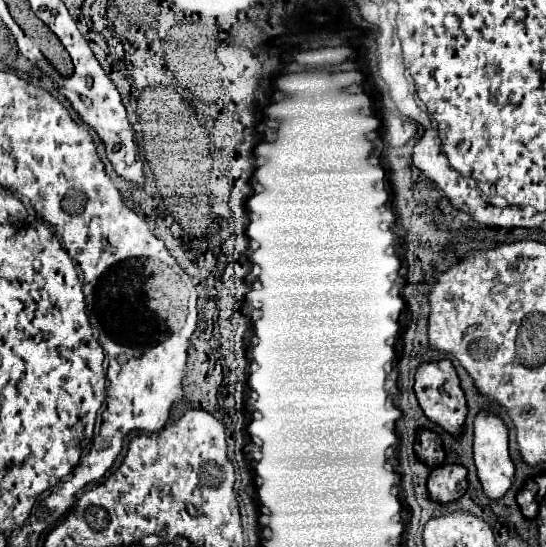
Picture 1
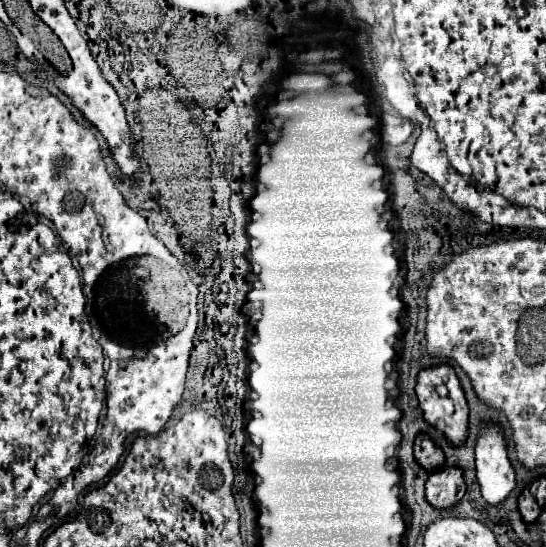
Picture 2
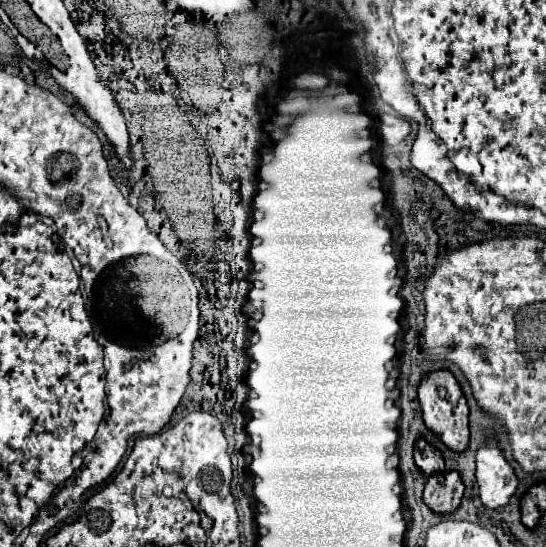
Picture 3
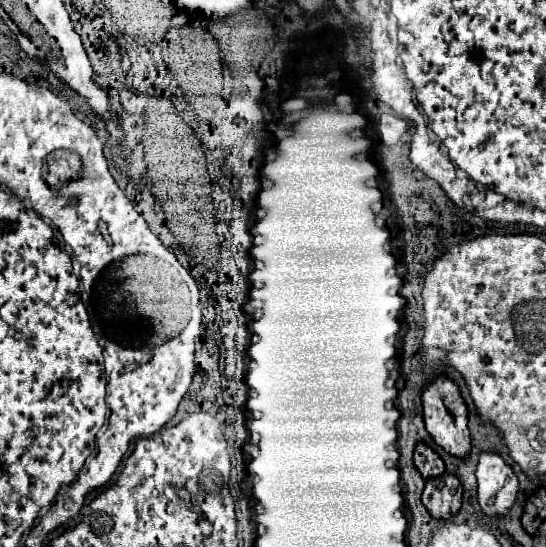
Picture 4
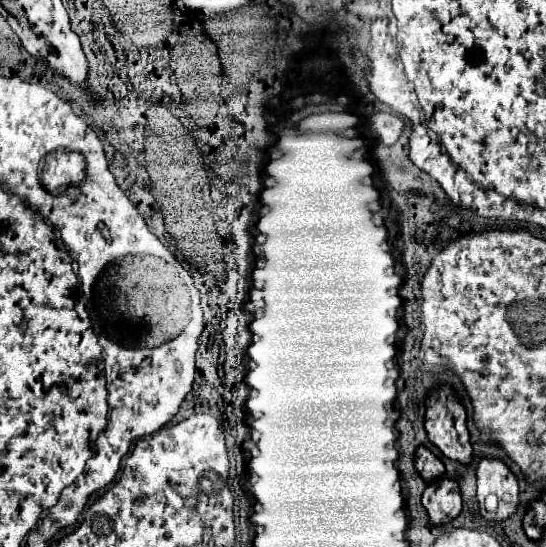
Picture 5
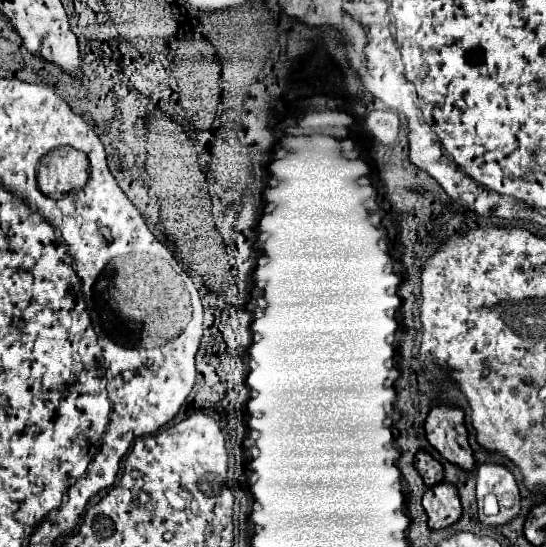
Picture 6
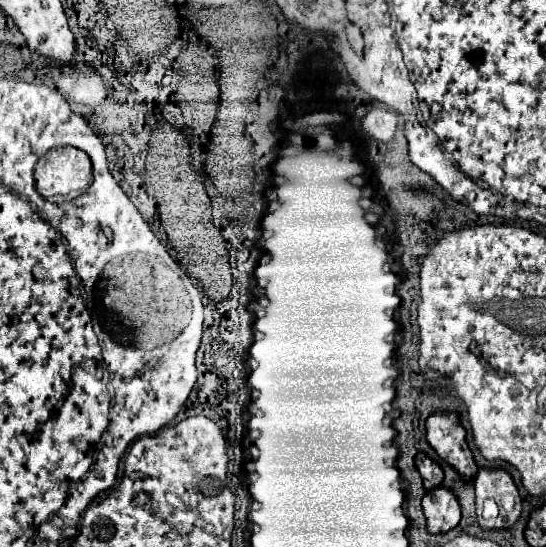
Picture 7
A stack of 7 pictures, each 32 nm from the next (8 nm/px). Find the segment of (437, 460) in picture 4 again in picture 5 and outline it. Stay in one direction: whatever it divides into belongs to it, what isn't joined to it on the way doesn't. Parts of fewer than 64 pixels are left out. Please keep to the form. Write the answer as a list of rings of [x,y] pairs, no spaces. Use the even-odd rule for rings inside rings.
[[[418,446],[416,454],[414,454],[414,464],[416,470],[420,472],[420,476],[424,478],[424,482],[432,482],[440,476],[444,476],[444,464],[438,456],[434,456],[426,446]]]

